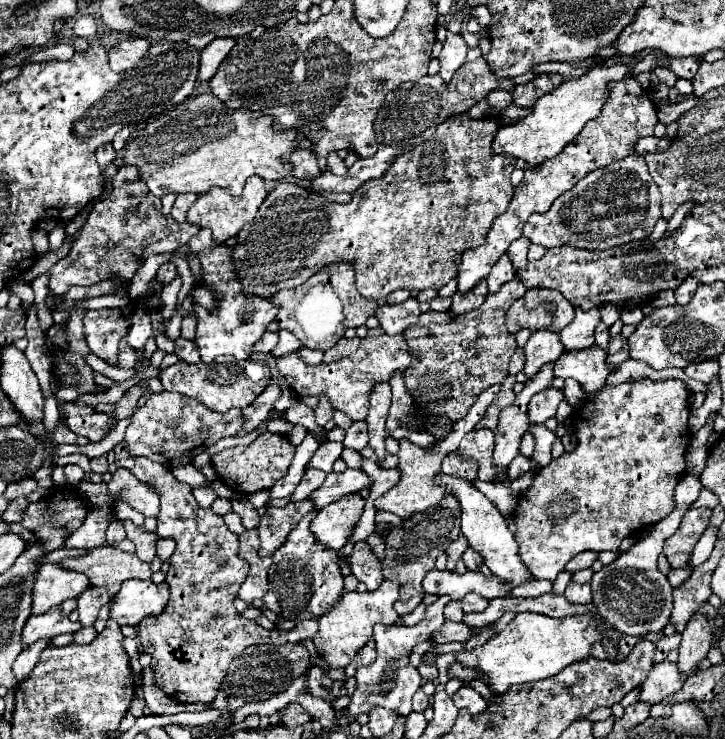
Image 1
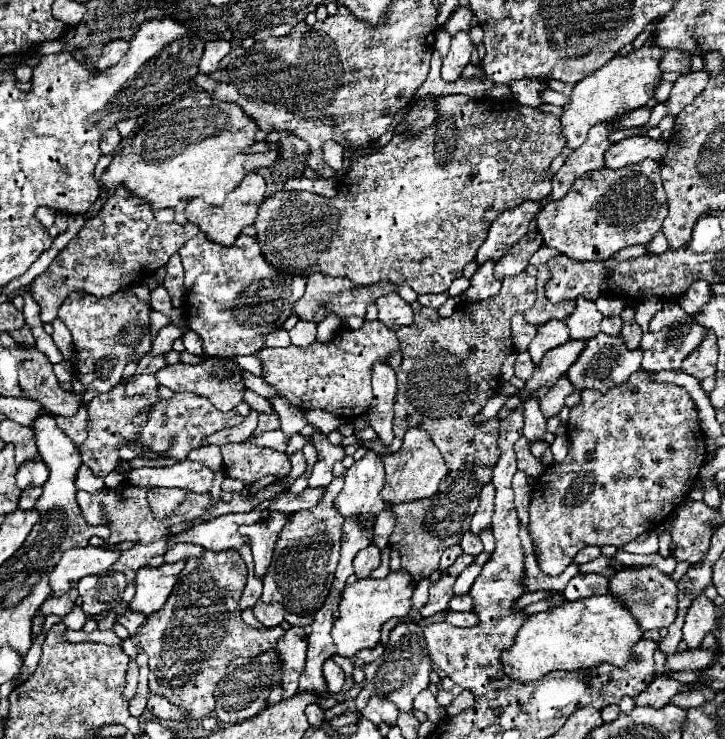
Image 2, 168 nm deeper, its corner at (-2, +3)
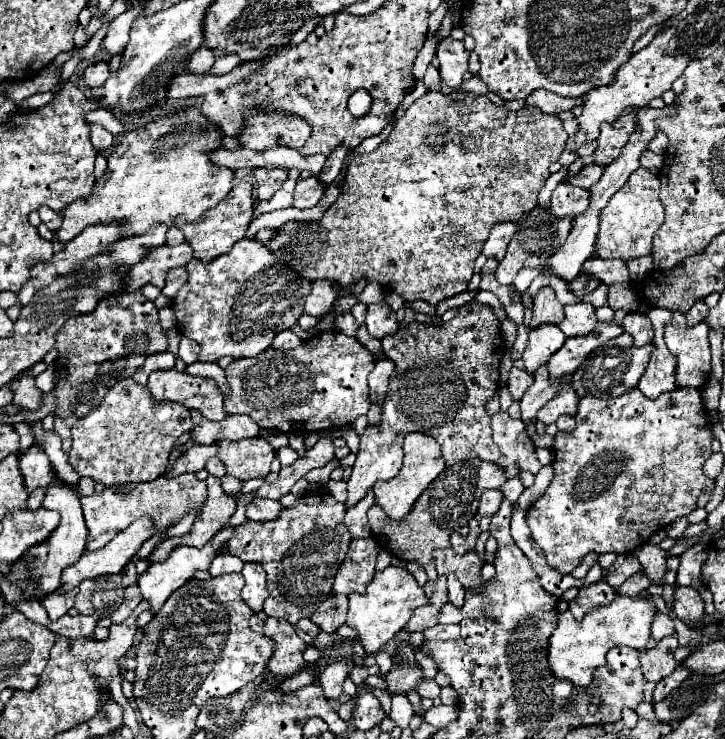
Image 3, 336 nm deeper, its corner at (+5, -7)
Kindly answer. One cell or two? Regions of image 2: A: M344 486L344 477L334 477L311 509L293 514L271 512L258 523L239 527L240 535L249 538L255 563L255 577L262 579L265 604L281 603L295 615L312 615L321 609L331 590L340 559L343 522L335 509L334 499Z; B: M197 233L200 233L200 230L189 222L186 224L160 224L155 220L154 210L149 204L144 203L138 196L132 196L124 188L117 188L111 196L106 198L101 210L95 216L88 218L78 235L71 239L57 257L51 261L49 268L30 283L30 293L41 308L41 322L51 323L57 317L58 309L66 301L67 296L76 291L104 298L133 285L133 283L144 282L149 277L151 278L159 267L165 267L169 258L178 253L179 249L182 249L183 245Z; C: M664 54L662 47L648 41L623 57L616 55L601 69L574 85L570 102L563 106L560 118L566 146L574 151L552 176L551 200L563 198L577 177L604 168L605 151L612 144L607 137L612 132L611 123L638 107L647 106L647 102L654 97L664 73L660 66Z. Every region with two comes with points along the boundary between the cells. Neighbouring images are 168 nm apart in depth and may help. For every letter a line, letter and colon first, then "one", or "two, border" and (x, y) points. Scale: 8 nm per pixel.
A: two, border (291, 514), (276, 536), (271, 560), (262, 578)
B: one
C: two, border (609, 125), (607, 123), (595, 124), (589, 130), (584, 141), (574, 150)

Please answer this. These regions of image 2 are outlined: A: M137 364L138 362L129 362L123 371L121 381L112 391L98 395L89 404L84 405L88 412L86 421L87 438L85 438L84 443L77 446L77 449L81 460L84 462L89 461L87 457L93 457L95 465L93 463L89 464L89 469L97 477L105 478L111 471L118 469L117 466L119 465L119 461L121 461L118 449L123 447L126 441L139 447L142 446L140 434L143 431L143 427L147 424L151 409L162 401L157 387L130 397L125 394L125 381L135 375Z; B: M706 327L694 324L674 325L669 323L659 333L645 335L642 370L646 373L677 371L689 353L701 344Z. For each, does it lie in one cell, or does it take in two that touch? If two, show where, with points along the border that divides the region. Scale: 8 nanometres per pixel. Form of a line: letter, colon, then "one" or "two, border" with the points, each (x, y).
A: one
B: one

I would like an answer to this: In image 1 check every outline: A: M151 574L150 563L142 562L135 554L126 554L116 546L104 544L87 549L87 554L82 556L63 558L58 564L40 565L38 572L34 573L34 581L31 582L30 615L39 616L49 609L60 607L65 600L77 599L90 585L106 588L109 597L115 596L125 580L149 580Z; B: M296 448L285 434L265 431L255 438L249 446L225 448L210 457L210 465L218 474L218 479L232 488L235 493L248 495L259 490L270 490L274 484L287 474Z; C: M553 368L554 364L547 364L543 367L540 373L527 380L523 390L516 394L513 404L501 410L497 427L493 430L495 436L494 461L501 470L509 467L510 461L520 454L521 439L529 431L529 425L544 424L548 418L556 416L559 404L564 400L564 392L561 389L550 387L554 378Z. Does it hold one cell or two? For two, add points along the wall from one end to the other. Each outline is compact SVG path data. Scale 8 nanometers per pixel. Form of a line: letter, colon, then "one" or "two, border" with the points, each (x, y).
A: two, border (58, 564), (67, 569), (79, 571), (90, 584)
B: one
C: two, border (550, 387), (541, 389), (528, 401), (526, 415), (530, 424)

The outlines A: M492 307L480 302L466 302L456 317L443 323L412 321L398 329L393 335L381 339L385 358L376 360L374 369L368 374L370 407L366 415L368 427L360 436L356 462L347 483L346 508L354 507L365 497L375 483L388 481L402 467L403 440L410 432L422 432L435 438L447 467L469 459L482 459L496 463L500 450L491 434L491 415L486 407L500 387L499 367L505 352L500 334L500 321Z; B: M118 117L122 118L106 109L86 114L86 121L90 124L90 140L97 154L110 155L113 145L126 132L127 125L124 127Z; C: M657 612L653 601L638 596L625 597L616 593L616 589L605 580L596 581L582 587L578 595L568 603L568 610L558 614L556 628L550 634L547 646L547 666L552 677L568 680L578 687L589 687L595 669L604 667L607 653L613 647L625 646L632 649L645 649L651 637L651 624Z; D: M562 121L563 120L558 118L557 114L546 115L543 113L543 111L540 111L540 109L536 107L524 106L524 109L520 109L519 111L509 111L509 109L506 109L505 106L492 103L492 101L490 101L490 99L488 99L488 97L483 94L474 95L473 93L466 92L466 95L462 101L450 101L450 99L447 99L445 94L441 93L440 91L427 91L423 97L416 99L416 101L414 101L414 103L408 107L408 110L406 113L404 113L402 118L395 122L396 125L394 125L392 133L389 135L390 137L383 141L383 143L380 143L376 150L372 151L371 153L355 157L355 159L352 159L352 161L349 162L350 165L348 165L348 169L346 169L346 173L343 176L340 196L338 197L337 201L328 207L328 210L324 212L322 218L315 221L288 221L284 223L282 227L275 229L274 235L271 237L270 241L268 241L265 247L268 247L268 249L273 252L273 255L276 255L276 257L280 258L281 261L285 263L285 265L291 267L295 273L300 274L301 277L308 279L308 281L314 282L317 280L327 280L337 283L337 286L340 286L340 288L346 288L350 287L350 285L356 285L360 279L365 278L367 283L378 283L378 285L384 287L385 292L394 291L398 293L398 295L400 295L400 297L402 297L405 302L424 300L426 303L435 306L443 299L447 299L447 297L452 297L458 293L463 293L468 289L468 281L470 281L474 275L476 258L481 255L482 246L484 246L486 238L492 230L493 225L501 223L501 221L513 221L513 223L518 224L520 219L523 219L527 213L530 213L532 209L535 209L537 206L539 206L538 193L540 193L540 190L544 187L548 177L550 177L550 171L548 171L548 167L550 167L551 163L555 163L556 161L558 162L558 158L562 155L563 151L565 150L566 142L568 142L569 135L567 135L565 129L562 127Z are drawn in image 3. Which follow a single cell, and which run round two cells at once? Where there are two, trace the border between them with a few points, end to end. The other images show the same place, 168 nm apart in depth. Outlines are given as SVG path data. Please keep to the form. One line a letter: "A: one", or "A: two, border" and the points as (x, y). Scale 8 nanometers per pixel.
A: two, border (385, 358), (394, 368), (388, 379), (388, 389), (381, 405), (379, 425), (368, 426)
B: two, border (90, 124), (94, 123), (103, 126), (116, 140)
C: two, border (616, 593), (611, 601), (594, 606), (580, 619), (576, 619), (569, 609)
D: one

